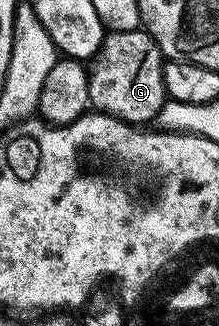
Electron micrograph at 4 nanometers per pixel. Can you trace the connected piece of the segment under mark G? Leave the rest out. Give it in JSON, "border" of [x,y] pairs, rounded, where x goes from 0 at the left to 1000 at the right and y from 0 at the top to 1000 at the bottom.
{"border":[[[658,89],[484,101],[438,178],[420,181],[402,206],[406,310],[420,334],[557,362],[566,374],[694,377],[763,304],[744,258],[749,206],[731,147]]]}

